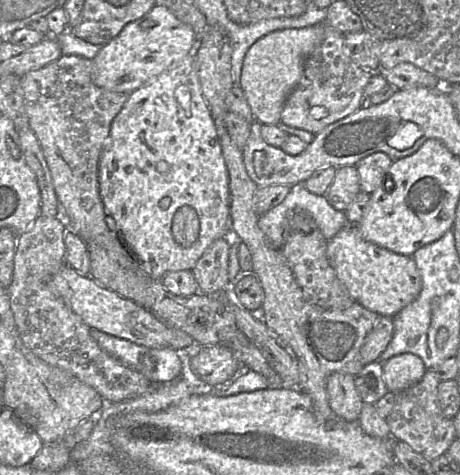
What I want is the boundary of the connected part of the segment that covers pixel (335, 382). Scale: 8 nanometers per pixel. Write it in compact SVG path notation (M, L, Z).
M332 373L326 381L329 406L339 417L357 420L364 402L356 388L354 376L347 373Z

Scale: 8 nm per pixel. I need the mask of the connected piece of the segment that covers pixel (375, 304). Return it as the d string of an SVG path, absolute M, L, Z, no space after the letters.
M348 224L329 239L326 253L337 277L352 298L380 316L397 315L420 294L422 282L415 260L367 241L356 225Z

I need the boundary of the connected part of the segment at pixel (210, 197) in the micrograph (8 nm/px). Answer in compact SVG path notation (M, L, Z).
M188 53L181 57L180 59L174 61L167 69L162 71L159 75L157 75L150 82L145 84L144 86L137 88L129 94L127 101L124 103L120 112L114 117L110 132L107 138L103 143L103 148L100 154L99 163L98 163L98 180L99 180L99 192L101 199L104 205L104 213L105 213L105 222L107 223L107 217L111 217L116 224L116 235L119 241L125 246L125 248L130 252L133 258L137 261L138 265L141 269L151 277L161 280L162 277L171 271L180 271L180 270L192 270L196 265L198 259L202 256L205 250L211 245L212 242L219 238L228 237L231 235L231 214L230 214L230 188L229 188L229 178L228 178L228 170L225 164L225 160L222 154L222 149L220 145L219 136L217 133L217 129L214 123L214 120L211 116L210 109L206 103L206 100L202 94L201 84L197 72L197 60L196 56L193 53Z

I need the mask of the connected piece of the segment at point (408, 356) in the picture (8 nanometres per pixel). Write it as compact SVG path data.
M402 353L383 362L383 380L388 391L401 391L417 383L427 368L413 353Z

